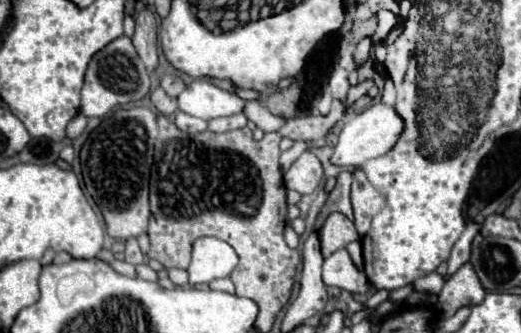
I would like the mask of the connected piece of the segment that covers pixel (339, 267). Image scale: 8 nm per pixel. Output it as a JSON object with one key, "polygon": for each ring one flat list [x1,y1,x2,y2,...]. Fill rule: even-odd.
{"polygon":[[347,249,335,251,323,263,323,283,345,289,353,295,367,293,371,289,367,275,363,269,357,269]]}

